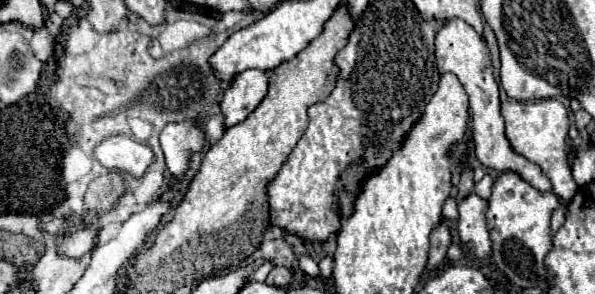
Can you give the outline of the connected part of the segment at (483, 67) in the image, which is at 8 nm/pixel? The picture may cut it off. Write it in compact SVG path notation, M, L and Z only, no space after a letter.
M453 19L447 25L443 25L435 37L435 59L437 59L437 69L439 73L455 73L461 85L465 87L471 103L471 113L473 113L473 141L475 141L475 155L477 159L487 167L495 169L497 173L513 171L527 183L531 183L539 193L553 193L553 185L549 177L541 171L539 165L527 161L525 157L517 155L511 147L509 141L505 139L505 123L499 113L499 89L493 79L493 67L491 67L491 57L487 43L477 35L477 31L467 25L461 19Z

